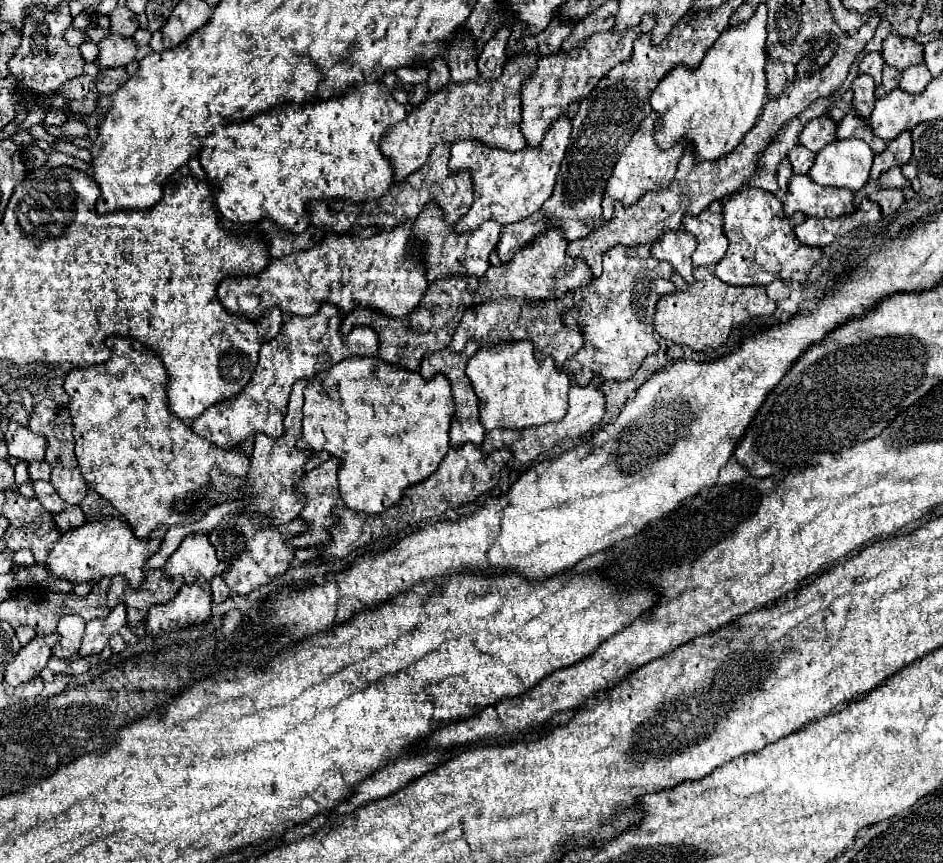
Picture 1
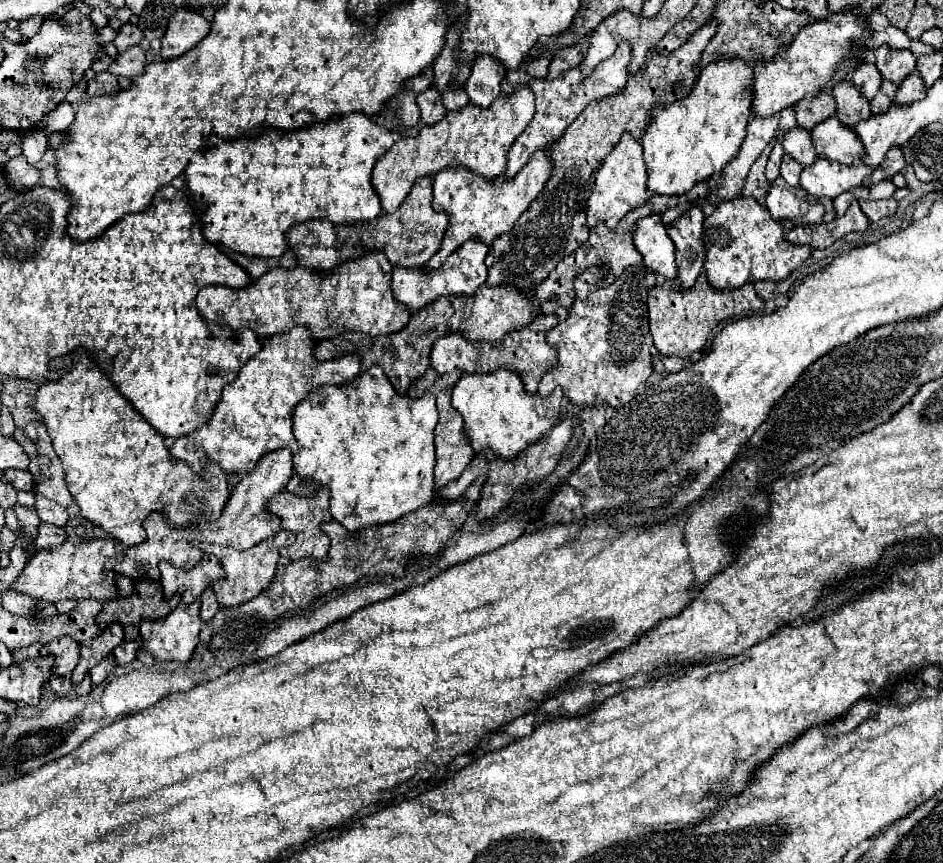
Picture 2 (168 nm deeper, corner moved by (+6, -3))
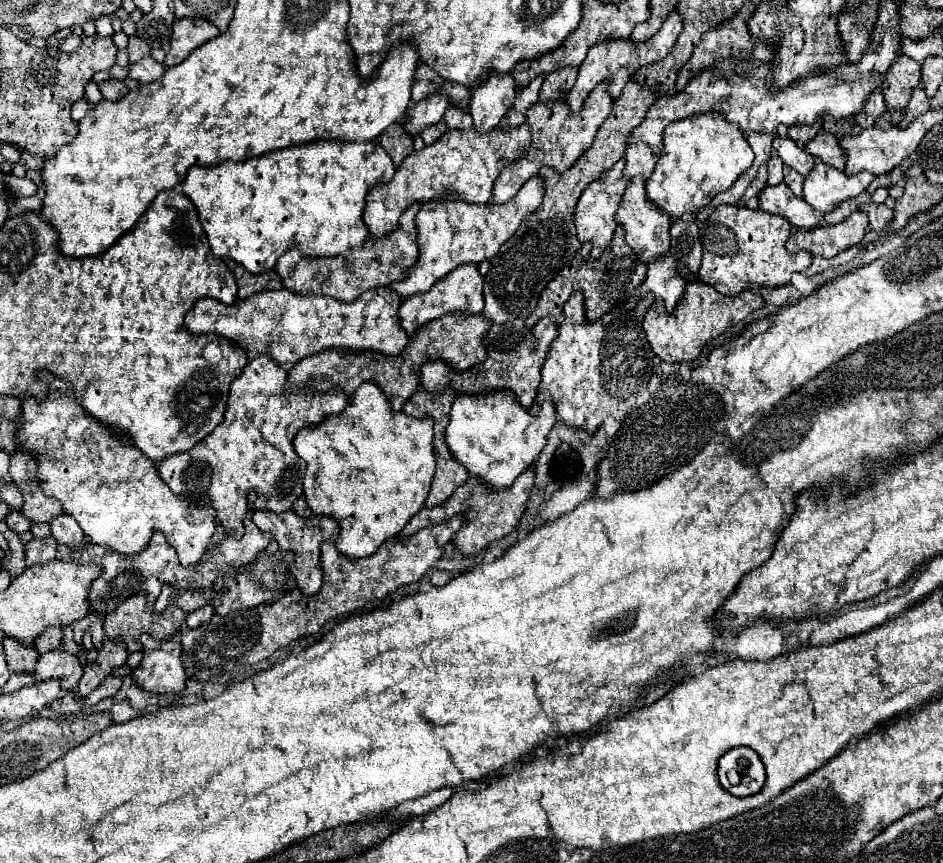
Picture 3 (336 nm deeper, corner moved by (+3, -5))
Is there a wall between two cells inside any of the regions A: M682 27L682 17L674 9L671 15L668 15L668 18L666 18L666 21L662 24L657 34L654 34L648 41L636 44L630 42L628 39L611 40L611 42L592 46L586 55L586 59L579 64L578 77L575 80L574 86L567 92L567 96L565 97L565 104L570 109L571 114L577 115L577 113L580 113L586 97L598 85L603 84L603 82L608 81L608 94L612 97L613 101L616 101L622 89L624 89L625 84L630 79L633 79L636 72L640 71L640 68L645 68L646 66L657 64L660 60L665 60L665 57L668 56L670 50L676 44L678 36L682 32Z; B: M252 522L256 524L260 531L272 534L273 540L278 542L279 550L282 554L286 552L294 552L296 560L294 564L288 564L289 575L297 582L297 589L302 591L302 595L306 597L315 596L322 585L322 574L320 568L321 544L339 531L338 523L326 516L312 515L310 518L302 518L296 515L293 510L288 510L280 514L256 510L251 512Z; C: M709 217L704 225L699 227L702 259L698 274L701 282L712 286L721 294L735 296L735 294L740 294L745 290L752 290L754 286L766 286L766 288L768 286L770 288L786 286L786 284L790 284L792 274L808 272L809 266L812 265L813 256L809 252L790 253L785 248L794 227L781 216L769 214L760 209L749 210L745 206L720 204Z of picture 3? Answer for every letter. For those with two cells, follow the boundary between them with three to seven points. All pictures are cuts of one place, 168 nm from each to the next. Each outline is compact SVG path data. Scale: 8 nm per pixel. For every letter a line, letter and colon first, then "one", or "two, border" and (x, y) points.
A: one
B: one
C: one

